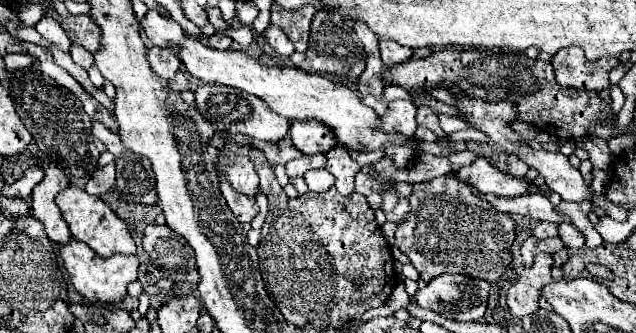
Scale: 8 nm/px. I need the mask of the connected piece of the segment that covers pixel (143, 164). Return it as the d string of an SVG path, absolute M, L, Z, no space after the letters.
M95 121L93 123L93 135L111 151L117 159L117 187L125 197L133 203L141 205L157 205L157 189L155 189L155 179L153 179L153 169L149 159L135 155L123 147L119 135L111 133L103 123Z

